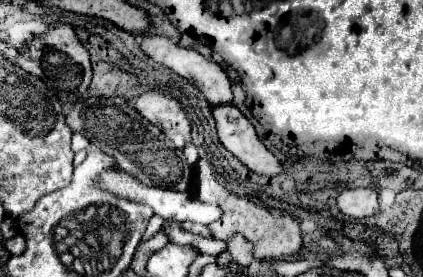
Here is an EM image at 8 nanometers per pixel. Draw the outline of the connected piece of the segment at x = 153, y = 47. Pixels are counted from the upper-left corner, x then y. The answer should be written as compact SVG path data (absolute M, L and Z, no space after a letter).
M144 33L142 35L142 43L140 43L140 49L150 57L154 59L156 63L162 63L166 67L170 67L174 73L178 73L180 77L184 77L186 81L194 83L202 95L206 97L208 103L232 103L232 89L230 89L230 81L228 81L228 75L224 73L224 69L214 63L214 61L208 61L204 55L200 55L198 51L194 49L184 49L180 45L176 45L174 41L170 41L168 37L160 37L156 33Z

